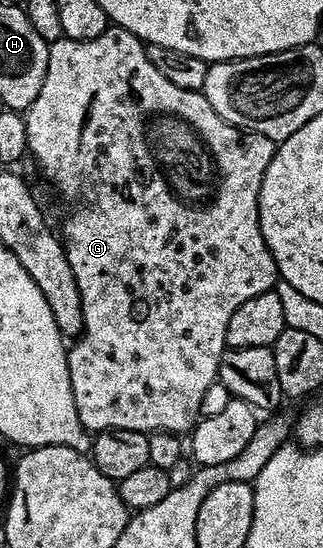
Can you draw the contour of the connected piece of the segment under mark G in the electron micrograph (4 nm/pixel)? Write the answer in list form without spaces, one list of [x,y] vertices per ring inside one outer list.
[[[113,24],[107,25],[106,30],[92,40],[72,40],[63,36],[49,43],[48,72],[44,72],[40,96],[36,96],[36,100],[32,100],[30,107],[24,111],[28,128],[26,148],[29,157],[38,161],[43,176],[62,193],[68,205],[74,206],[60,229],[60,237],[66,248],[68,264],[72,264],[72,276],[76,276],[76,288],[80,288],[80,308],[84,308],[82,332],[69,347],[66,356],[72,396],[76,400],[76,416],[80,416],[83,430],[135,430],[147,436],[163,430],[182,436],[193,431],[203,413],[202,401],[210,385],[218,382],[220,356],[228,349],[226,333],[232,312],[236,312],[244,300],[252,300],[252,296],[275,289],[279,281],[278,269],[260,232],[258,219],[260,184],[264,180],[264,172],[268,172],[276,144],[268,136],[251,134],[224,120],[216,108],[208,104],[205,94],[172,84],[172,80],[167,80],[157,70],[156,64],[148,60],[146,47],[147,43],[135,34]]]

